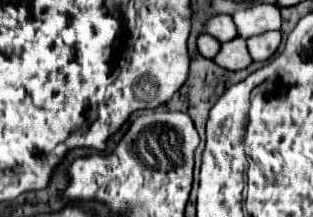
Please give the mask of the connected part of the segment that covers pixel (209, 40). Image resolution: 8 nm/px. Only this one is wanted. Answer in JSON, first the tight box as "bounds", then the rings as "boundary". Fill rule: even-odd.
{"bounds":[198,34,222,58],"boundary":[[[200,34],[200,38],[198,38],[198,50],[200,50],[200,54],[204,58],[214,58],[218,54],[220,46],[222,44],[214,36],[210,36],[210,34]]]}

